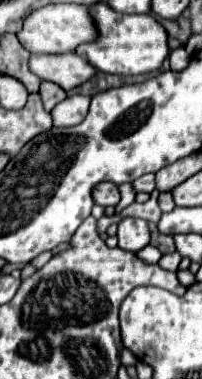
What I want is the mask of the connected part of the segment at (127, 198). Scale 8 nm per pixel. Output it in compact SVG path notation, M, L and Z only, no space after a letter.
M131 182L124 183L118 188L121 194L121 200L118 203L118 205L114 208L116 214L120 213L122 209L132 204L135 201L136 197L136 192L132 187Z

